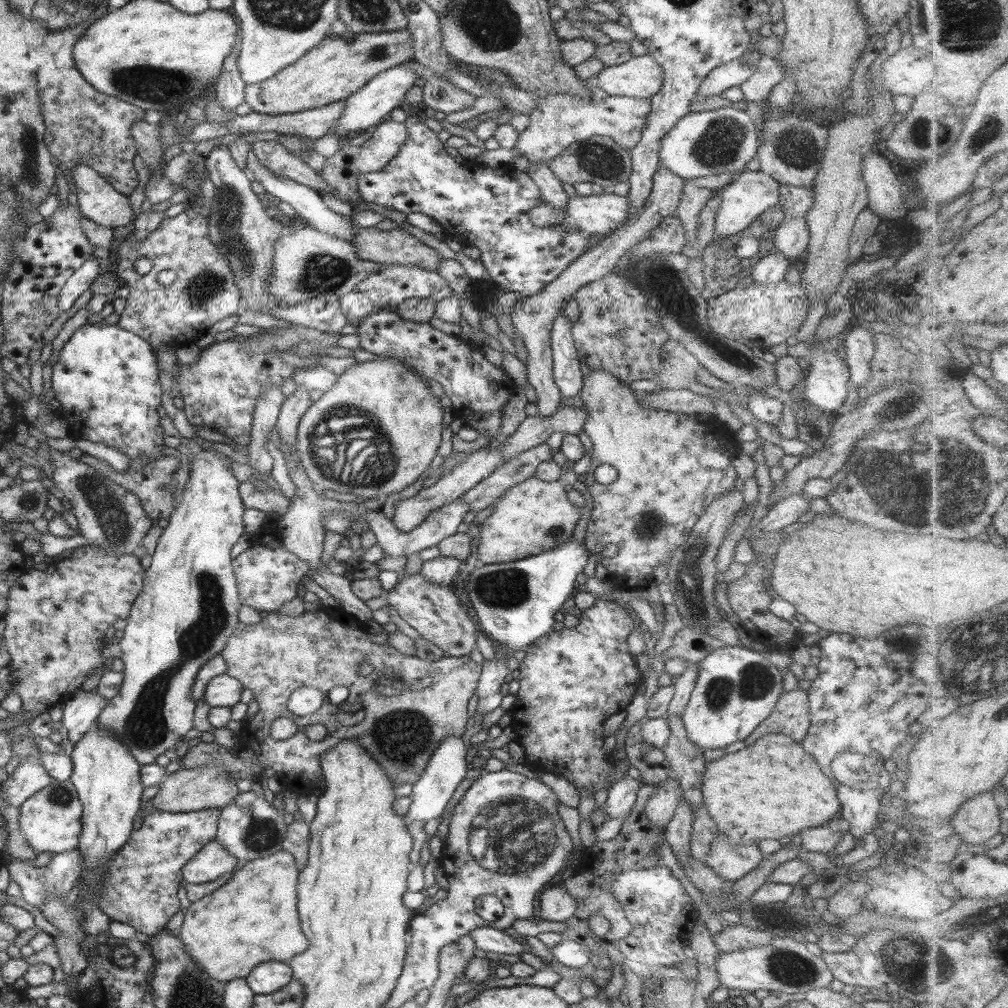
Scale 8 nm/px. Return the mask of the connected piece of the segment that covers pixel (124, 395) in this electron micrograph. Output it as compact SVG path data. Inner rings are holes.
M104 318L96 323L87 321L66 342L58 358L51 378L56 400L62 402L63 410L72 412L72 416L78 414L80 424L102 424L106 430L106 436L82 438L103 442L132 460L140 454L154 457L166 452L166 435L157 413L163 393L158 360L146 340L122 330L117 324L106 323Z

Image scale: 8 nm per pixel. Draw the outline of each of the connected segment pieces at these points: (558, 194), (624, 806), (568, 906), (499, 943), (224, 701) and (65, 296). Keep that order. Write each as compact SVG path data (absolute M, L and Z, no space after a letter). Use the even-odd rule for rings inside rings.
M530 163L527 173L538 185L540 196L545 200L544 204L556 210L567 208L569 196L562 189L562 181L550 170L548 163Z
M629 775L616 780L608 791L604 811L610 819L627 819L637 801L638 789L643 784Z
M554 886L544 890L537 901L537 916L542 920L565 922L573 919L577 900L566 891L564 886Z
M488 924L471 930L469 935L475 945L484 952L496 952L500 956L505 954L520 955L525 952L523 943L516 941L506 931L490 927Z
M226 674L212 678L204 694L204 700L211 708L235 706L244 690L238 680Z
M94 256L91 257L90 260L84 262L84 265L64 283L60 294L58 294L58 304L61 312L70 310L76 304L78 297L90 289L92 283L101 274L98 259Z

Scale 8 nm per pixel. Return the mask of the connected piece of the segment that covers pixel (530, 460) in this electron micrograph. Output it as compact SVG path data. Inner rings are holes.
M548 443L529 448L502 463L488 478L465 492L461 499L469 504L472 511L488 508L515 485L534 477L538 465L552 460L552 457L552 448Z

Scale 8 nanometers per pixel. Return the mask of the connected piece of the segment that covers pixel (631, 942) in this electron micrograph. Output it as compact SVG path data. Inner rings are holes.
M665 865L644 870L629 870L619 874L617 879L611 882L611 893L621 904L626 918L633 926L626 938L616 942L624 958L648 966L672 966L687 960L687 951L690 949L687 942L689 932L693 930L699 915L696 905L671 872L672 869Z

